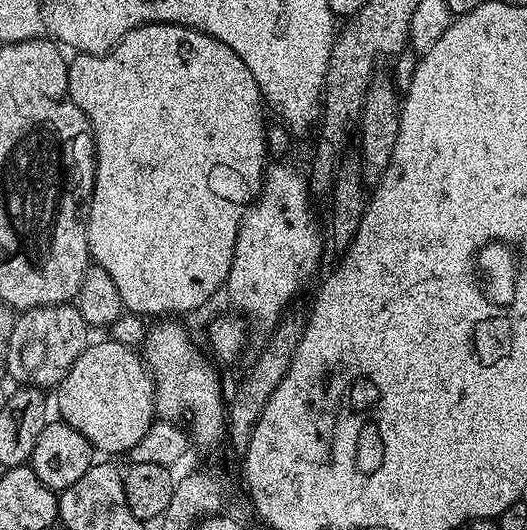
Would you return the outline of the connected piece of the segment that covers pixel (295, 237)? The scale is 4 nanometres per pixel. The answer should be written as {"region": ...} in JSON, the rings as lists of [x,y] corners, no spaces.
{"region":[[[273,166],[264,173],[262,190],[243,214],[241,228],[237,232],[233,264],[225,283],[225,294],[231,297],[232,304],[237,308],[235,310],[255,322],[264,322],[267,328],[274,327],[288,313],[287,305],[302,288],[303,281],[314,276],[323,258],[323,242],[325,246],[324,235],[323,238],[319,235],[319,226],[311,211],[313,195],[308,175],[298,174],[291,166]]]}

